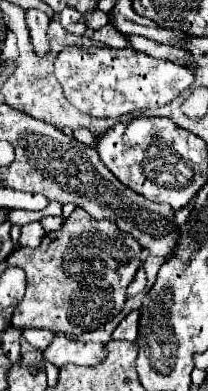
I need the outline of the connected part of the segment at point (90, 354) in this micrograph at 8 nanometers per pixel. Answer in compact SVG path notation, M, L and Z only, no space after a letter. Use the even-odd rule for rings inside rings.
M55 336L51 348L43 350L45 360L55 364L57 368L63 368L65 364L77 364L77 366L95 366L103 362L107 356L103 342L77 342L69 340L67 336Z

